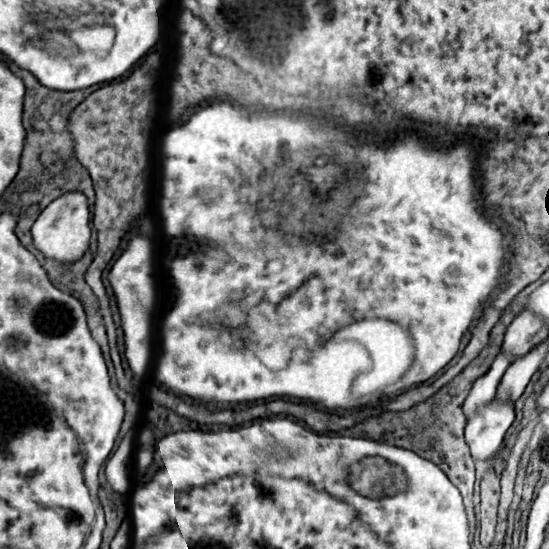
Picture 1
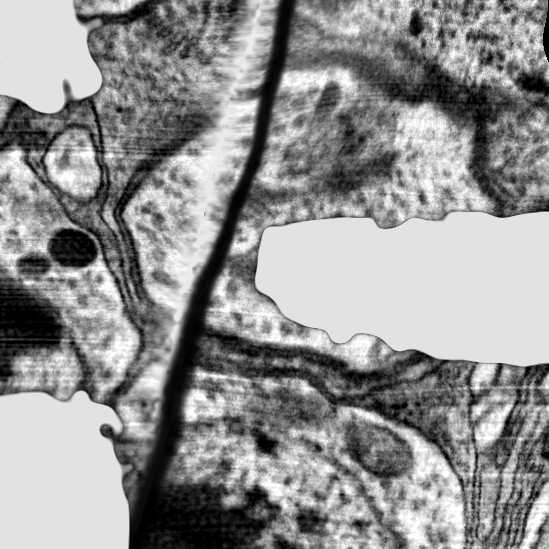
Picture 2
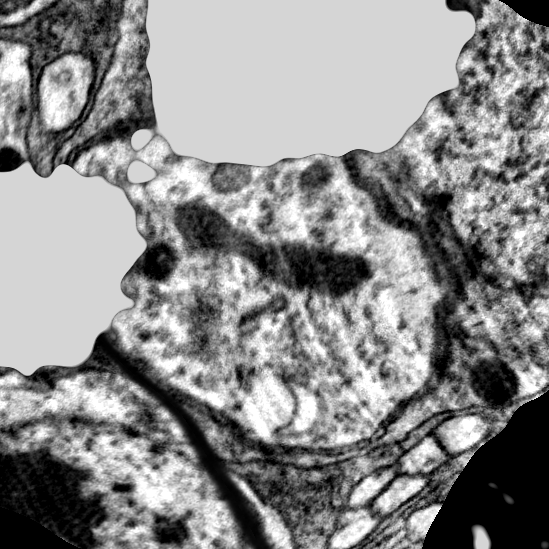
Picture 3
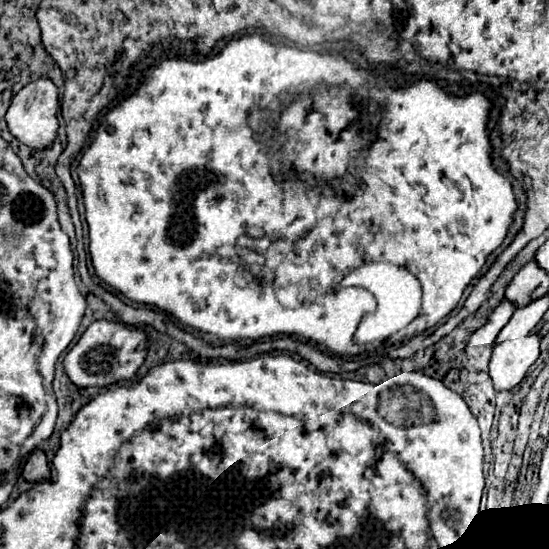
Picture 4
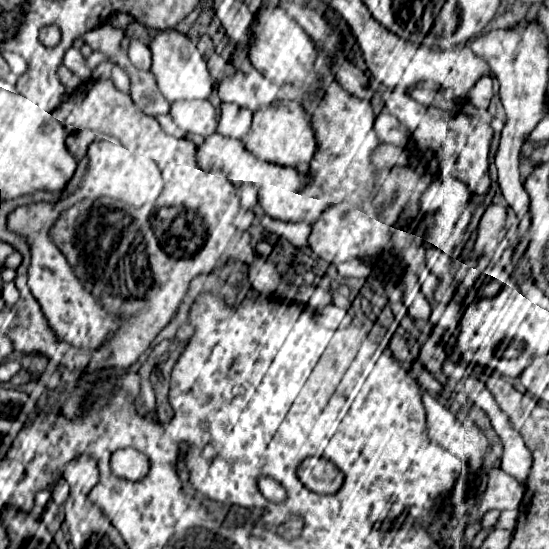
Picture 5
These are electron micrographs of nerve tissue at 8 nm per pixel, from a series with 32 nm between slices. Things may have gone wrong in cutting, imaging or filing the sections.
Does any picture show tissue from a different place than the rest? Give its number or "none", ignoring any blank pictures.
5

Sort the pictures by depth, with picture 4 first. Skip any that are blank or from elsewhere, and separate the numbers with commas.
4, 1, 2, 3

